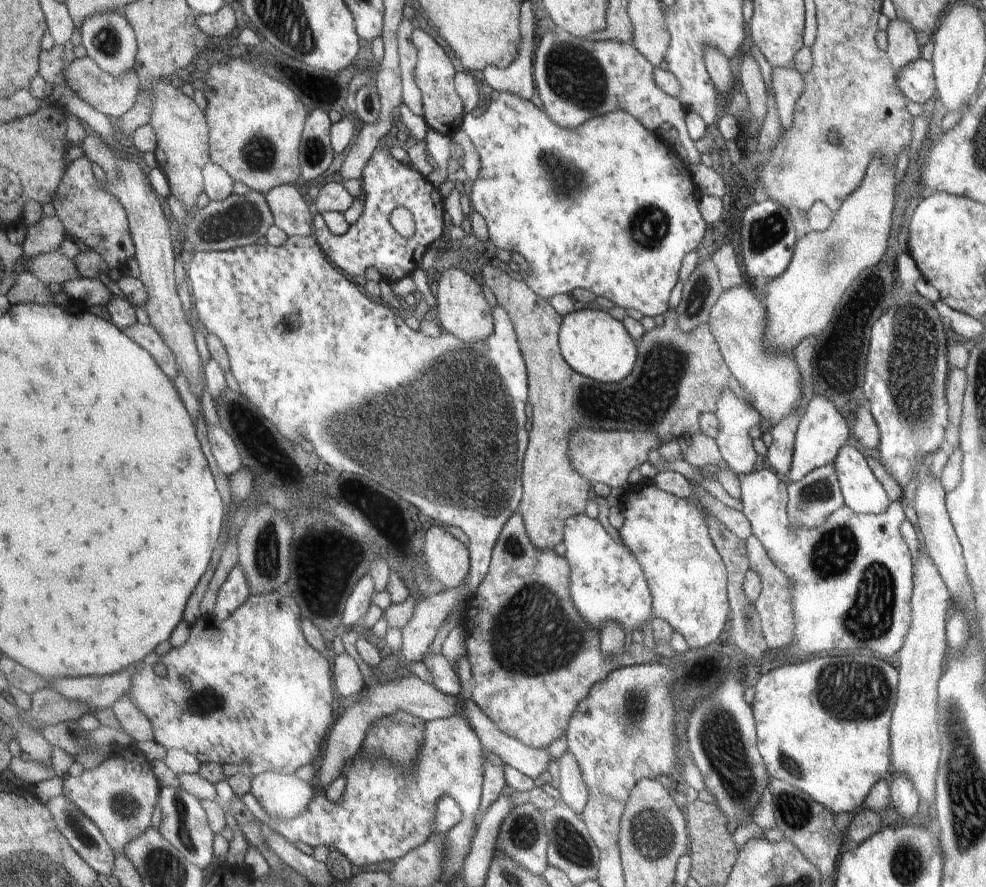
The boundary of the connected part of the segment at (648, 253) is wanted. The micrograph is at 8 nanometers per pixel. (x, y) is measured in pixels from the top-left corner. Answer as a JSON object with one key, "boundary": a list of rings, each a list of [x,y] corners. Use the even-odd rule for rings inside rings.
{"boundary":[[[492,92],[488,110],[480,117],[467,113],[463,129],[469,134],[472,142],[481,154],[483,168],[480,178],[469,185],[472,209],[484,215],[488,221],[490,240],[497,248],[514,253],[520,253],[531,264],[532,273],[528,273],[527,283],[540,295],[548,300],[556,295],[569,294],[578,288],[586,288],[596,294],[604,296],[614,304],[625,309],[635,308],[646,316],[660,316],[670,312],[670,298],[672,292],[681,280],[681,270],[685,258],[698,250],[698,244],[704,238],[706,222],[698,212],[698,187],[695,183],[690,166],[680,160],[673,145],[660,138],[658,133],[652,132],[638,117],[628,111],[616,111],[604,116],[590,119],[577,129],[562,127],[543,108],[536,106],[519,94],[513,92]]]}

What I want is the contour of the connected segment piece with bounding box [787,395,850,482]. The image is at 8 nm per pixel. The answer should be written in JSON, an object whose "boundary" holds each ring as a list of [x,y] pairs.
{"boundary":[[[815,395],[803,412],[795,432],[788,478],[796,482],[818,467],[832,465],[838,451],[848,442],[848,436],[850,432],[842,412],[838,411],[830,400],[826,400],[825,396]]]}

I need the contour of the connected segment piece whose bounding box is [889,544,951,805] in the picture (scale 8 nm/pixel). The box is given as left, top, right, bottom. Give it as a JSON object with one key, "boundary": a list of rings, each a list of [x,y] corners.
{"boundary":[[[922,544],[919,548],[918,559],[914,564],[916,576],[913,576],[913,593],[911,594],[911,625],[902,648],[897,652],[899,672],[897,701],[891,716],[891,772],[898,773],[910,780],[911,786],[920,801],[932,805],[935,802],[935,785],[939,767],[941,742],[936,720],[937,682],[942,676],[943,664],[947,660],[949,646],[946,636],[946,614],[951,606],[949,592],[937,566],[930,558]]]}

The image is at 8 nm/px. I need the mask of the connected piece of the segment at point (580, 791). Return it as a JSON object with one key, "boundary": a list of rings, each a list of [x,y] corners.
{"boundary":[[[568,750],[559,760],[559,779],[556,782],[565,801],[583,816],[589,803],[589,786],[585,781],[577,756]]]}

